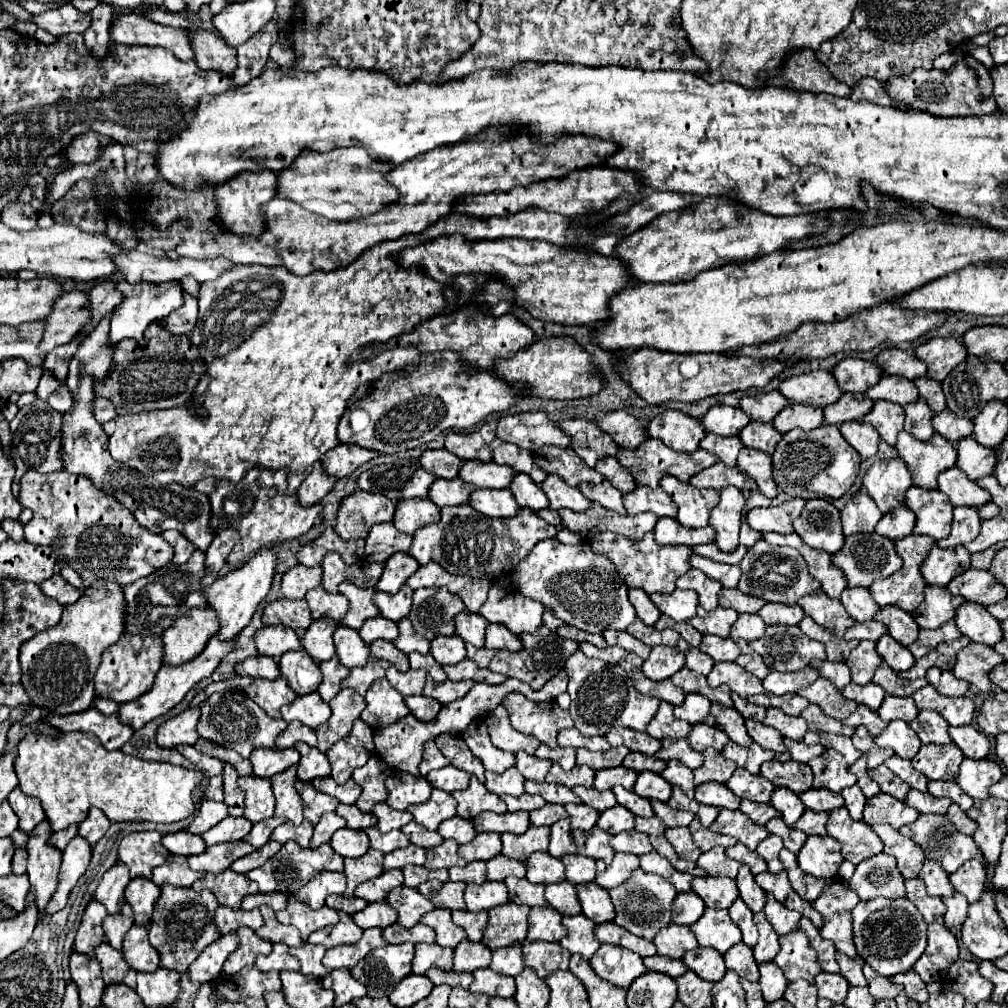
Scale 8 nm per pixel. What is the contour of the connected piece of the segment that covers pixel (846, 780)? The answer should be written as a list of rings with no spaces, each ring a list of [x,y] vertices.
[[[828,748],[822,756],[812,758],[810,768],[814,772],[814,788],[828,788],[832,792],[842,792],[844,788],[856,784],[856,776],[848,772],[848,764],[842,754]]]

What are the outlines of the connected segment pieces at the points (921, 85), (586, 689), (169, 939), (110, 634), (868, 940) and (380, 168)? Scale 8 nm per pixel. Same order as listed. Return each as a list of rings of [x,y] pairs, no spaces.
[[[972,56],[960,58],[950,70],[914,70],[910,76],[896,76],[884,84],[888,94],[896,100],[912,104],[916,110],[930,112],[934,116],[984,116],[996,112],[996,100],[992,98],[990,70]]]
[[[578,648],[574,654],[568,656],[566,672],[570,676],[570,684],[568,684],[568,694],[572,698],[570,714],[574,726],[584,736],[604,736],[612,728],[646,730],[648,722],[656,716],[660,700],[638,694],[630,676],[620,666],[600,662],[596,658],[588,658]]]
[[[162,886],[162,894],[154,904],[152,922],[148,926],[150,944],[160,952],[162,966],[186,972],[188,966],[200,956],[200,952],[220,938],[216,924],[214,924],[214,910],[218,908],[216,896],[208,890],[194,892],[192,888],[176,888],[176,886]]]
[[[96,580],[92,586],[84,588],[80,600],[72,606],[64,606],[64,614],[60,622],[50,630],[36,634],[32,640],[24,642],[20,648],[20,666],[22,666],[22,686],[30,694],[30,702],[40,706],[42,710],[54,710],[56,714],[72,714],[82,712],[94,702],[94,686],[92,678],[98,670],[98,662],[102,652],[116,644],[124,634],[124,594],[118,582]]]
[[[874,898],[858,902],[852,910],[854,918],[854,944],[858,956],[864,958],[882,976],[894,976],[912,970],[926,946],[926,922],[908,898]]]
[[[356,146],[330,150],[324,154],[304,154],[296,158],[292,166],[280,170],[276,196],[292,200],[298,206],[328,220],[348,222],[374,214],[384,204],[398,198],[398,190],[384,178],[392,168],[394,166],[390,162],[374,160],[366,150],[360,150]]]

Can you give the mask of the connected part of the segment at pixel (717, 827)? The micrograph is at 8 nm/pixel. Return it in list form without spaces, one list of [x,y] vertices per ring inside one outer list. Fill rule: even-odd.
[[[720,810],[718,818],[710,826],[710,830],[718,832],[718,834],[734,836],[738,842],[742,842],[750,850],[756,850],[758,842],[768,836],[768,830],[764,826],[754,824],[740,810],[734,810],[734,812],[732,810]]]

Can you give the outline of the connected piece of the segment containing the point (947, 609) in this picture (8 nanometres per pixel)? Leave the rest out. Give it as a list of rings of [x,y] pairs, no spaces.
[[[926,586],[924,602],[918,606],[918,610],[912,616],[920,628],[936,628],[952,620],[956,614],[956,608],[964,602],[966,602],[964,598],[950,594],[946,588]]]

